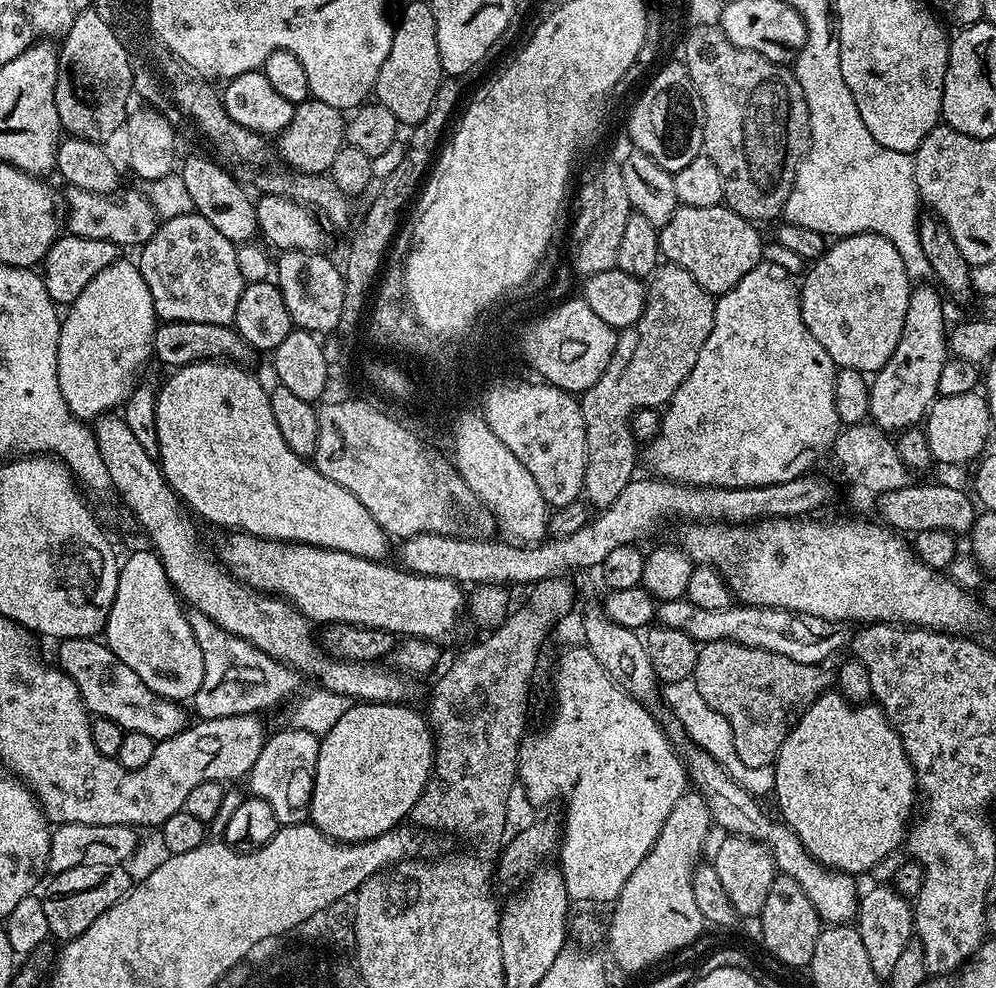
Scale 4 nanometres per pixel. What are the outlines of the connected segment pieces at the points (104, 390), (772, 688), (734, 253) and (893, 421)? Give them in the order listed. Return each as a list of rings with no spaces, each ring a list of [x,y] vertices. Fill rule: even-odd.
[[[118,258],[106,270],[94,274],[90,286],[78,294],[73,304],[67,305],[60,322],[57,350],[57,378],[62,398],[77,419],[95,421],[97,416],[119,409],[128,395],[138,386],[136,380],[144,368],[148,356],[153,355],[152,339],[156,333],[158,317],[154,310],[154,298],[150,298],[150,286],[142,278],[139,267],[124,258]]]
[[[733,640],[706,643],[699,649],[698,662],[695,663],[692,679],[698,686],[702,698],[706,699],[707,705],[717,710],[730,722],[734,734],[734,748],[738,758],[748,769],[771,767],[775,763],[786,734],[800,720],[801,714],[834,684],[833,673],[827,672],[827,667],[794,662],[793,659],[783,657],[782,654],[758,650],[757,647],[744,646]]]
[[[723,203],[714,206],[680,206],[675,214],[659,229],[660,254],[669,264],[676,264],[698,286],[707,292],[719,294],[728,292],[750,270],[761,263],[760,255],[764,244],[753,221],[734,214]]]
[[[928,286],[913,287],[908,299],[906,322],[902,326],[902,338],[898,338],[894,354],[890,354],[890,358],[870,380],[868,415],[871,423],[889,434],[899,434],[925,419],[937,398],[938,377],[950,355],[949,329],[944,328],[944,304],[934,289],[924,287]]]

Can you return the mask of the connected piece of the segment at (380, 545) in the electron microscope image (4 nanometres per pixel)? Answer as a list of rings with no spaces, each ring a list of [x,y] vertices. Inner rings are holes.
[[[194,360],[190,364],[184,364],[181,368],[175,369],[171,373],[172,377],[165,382],[156,392],[156,441],[158,442],[158,463],[164,471],[164,479],[173,492],[180,497],[181,501],[197,517],[201,516],[204,520],[209,520],[212,524],[225,524],[225,529],[238,532],[248,532],[251,536],[261,536],[264,540],[282,540],[285,542],[295,542],[297,544],[313,544],[319,548],[329,548],[338,550],[346,554],[361,556],[367,560],[383,561],[388,552],[390,537],[388,533],[374,522],[370,510],[346,490],[346,486],[338,486],[338,482],[330,482],[326,474],[319,472],[315,464],[309,462],[305,457],[294,454],[290,446],[286,446],[286,438],[282,438],[282,430],[278,430],[278,422],[274,422],[274,410],[272,409],[272,397],[269,389],[260,385],[260,380],[236,362],[225,362],[218,360]]]

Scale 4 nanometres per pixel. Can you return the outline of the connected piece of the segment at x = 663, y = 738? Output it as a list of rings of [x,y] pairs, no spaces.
[[[587,646],[568,648],[556,668],[556,709],[548,729],[537,740],[525,739],[520,746],[518,784],[534,806],[557,799],[565,804],[558,867],[571,901],[615,903],[626,880],[652,849],[678,798],[686,790],[683,759],[672,749],[666,733],[652,717],[653,709],[635,700],[615,684],[610,674],[590,654]]]

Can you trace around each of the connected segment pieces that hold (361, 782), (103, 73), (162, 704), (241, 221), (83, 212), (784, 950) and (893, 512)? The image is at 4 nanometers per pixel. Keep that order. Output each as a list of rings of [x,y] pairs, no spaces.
[[[356,702],[353,703],[342,718],[338,718],[335,726],[330,726],[326,735],[319,737],[320,749],[318,750],[318,762],[316,771],[311,773],[310,783],[312,786],[312,799],[310,801],[310,820],[315,824],[322,834],[326,834],[332,840],[343,840],[346,844],[357,844],[370,838],[378,838],[378,834],[386,834],[390,829],[403,825],[409,819],[414,802],[422,794],[426,786],[428,777],[432,775],[432,760],[436,756],[436,741],[431,724],[428,723],[423,711],[415,712],[412,706],[403,704],[377,704],[375,702]]]
[[[94,8],[83,11],[74,25],[65,33],[58,50],[59,74],[55,84],[55,106],[58,107],[60,125],[71,136],[86,138],[96,143],[109,143],[109,139],[127,123],[132,92],[132,59],[127,45],[116,31]]]
[[[96,638],[86,640],[66,640],[59,645],[59,667],[78,686],[82,702],[93,717],[110,719],[124,729],[125,733],[141,731],[155,742],[170,738],[187,728],[190,717],[184,713],[185,705],[175,700],[167,700],[156,694],[134,674],[134,670],[120,661],[104,642]]]
[[[199,155],[188,156],[185,160],[183,157],[178,168],[182,182],[186,182],[186,191],[190,193],[193,209],[202,218],[206,218],[206,222],[210,222],[214,230],[226,234],[226,238],[230,238],[233,244],[239,246],[251,241],[258,232],[253,197],[250,198],[244,193],[247,192],[245,185],[227,172],[221,164],[207,155]]]
[[[71,186],[65,187],[62,192],[62,200],[68,203],[68,220],[66,216],[66,228],[69,233],[78,238],[98,238],[98,242],[110,242],[117,246],[123,244],[136,244],[142,246],[150,238],[154,238],[158,227],[158,217],[154,206],[150,206],[150,202],[144,197],[143,191],[124,192],[117,191],[115,194],[107,192],[91,192],[90,190],[82,190]]]
[[[778,874],[774,882],[770,882],[770,890],[766,894],[766,903],[762,906],[758,923],[764,948],[778,963],[788,968],[804,969],[811,965],[822,921],[814,910],[814,902],[810,902],[806,891],[794,878]]]
[[[910,482],[904,488],[879,493],[875,497],[876,512],[887,527],[900,534],[915,534],[922,530],[946,530],[960,538],[971,533],[978,515],[977,505],[967,491],[952,484],[916,484]]]

